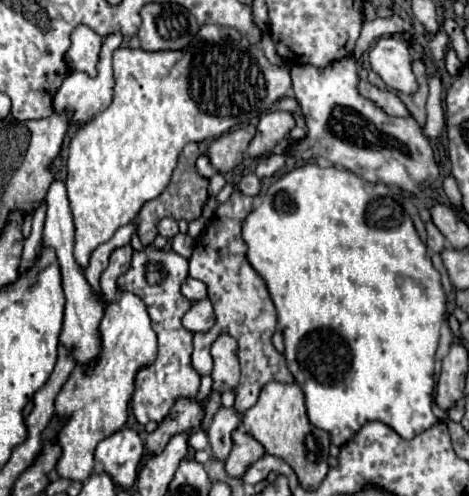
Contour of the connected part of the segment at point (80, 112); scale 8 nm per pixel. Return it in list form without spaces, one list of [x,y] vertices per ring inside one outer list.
[[[109,34],[105,36],[103,40],[103,46],[101,46],[101,54],[99,54],[99,72],[95,78],[87,76],[87,74],[77,74],[77,72],[71,72],[65,82],[59,86],[55,98],[53,98],[53,106],[57,112],[61,110],[71,110],[73,112],[73,124],[79,124],[79,122],[87,122],[91,120],[95,114],[103,112],[109,102],[113,100],[113,68],[111,68],[111,54],[123,44],[123,34]]]

